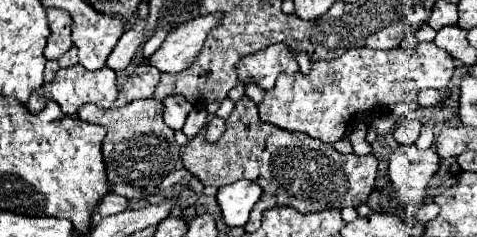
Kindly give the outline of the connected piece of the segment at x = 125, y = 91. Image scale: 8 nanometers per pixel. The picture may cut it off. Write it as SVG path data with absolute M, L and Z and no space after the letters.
M135 66L135 72L131 74L131 78L125 82L125 86L121 88L113 108L121 108L121 106L127 106L129 102L133 100L139 100L139 98L151 98L153 92L155 92L155 86L159 82L159 74L157 68L141 68Z

